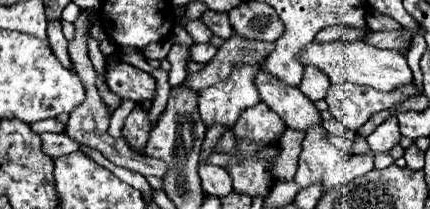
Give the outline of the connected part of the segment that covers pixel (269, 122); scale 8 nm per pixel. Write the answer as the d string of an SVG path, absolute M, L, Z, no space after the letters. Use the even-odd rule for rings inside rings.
M262 102L242 112L238 124L234 126L234 134L238 138L254 142L278 142L284 130L284 120Z

